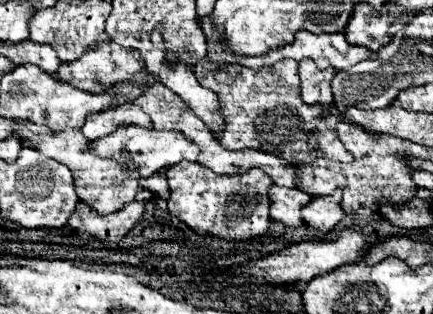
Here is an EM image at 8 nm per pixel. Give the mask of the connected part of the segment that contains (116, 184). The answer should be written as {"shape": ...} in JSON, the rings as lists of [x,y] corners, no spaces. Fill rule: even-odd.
{"shape":[[[22,128],[22,134],[26,138],[30,138],[30,144],[34,146],[34,150],[38,150],[40,154],[50,156],[50,158],[54,158],[60,164],[70,168],[70,172],[74,176],[74,186],[76,186],[76,192],[78,192],[80,200],[84,204],[88,204],[90,208],[94,208],[102,216],[118,212],[122,206],[132,202],[138,192],[142,192],[140,176],[134,170],[134,166],[130,164],[128,168],[122,168],[116,160],[110,160],[110,158],[106,160],[106,158],[100,158],[100,156],[88,152],[90,140],[86,140],[84,134],[78,128],[68,128],[68,130],[56,132],[54,136],[52,134],[44,134],[40,138],[38,136],[34,138],[28,130]]]}

